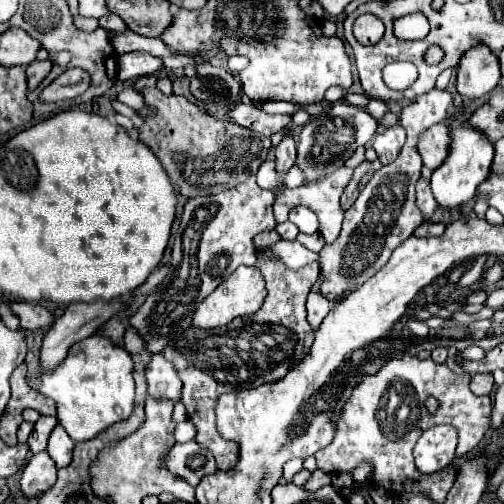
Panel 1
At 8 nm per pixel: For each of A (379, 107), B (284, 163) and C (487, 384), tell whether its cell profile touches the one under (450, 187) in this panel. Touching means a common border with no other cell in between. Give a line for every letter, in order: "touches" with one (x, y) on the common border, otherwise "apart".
A: apart
B: apart
C: apart

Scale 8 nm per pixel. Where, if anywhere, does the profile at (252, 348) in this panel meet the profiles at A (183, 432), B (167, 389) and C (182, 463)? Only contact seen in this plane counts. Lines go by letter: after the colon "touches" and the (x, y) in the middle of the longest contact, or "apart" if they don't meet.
A: touches (193, 425)
B: touches (177, 371)
C: touches (210, 450)

